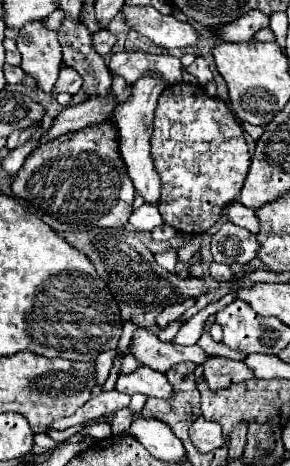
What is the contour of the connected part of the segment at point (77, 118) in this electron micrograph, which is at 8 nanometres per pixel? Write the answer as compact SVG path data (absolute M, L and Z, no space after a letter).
M112 91L106 97L94 97L94 99L86 99L78 105L68 105L64 111L60 111L54 121L52 127L40 137L38 145L48 143L64 133L72 133L72 131L80 131L84 127L96 125L104 119L108 119L112 115L116 107L116 101L112 97Z

